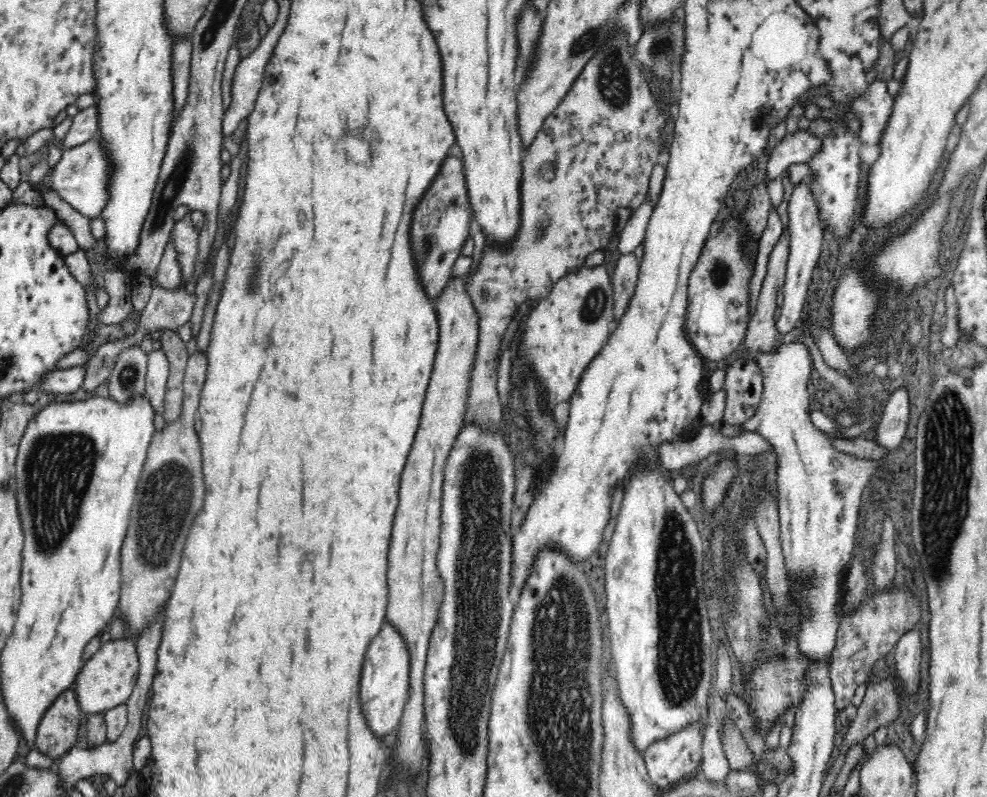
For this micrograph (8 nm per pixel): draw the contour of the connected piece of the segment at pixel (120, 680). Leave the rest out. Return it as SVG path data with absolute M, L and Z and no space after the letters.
M127 637L110 640L100 650L84 661L72 686L76 701L85 716L104 713L130 698L138 676L138 655L136 645Z

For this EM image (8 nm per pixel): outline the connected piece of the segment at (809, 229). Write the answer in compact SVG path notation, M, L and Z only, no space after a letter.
M802 182L794 186L788 200L787 212L789 216L789 254L782 290L783 300L780 302L780 318L775 322L777 332L780 332L781 336L796 329L796 322L800 320L800 314L802 314L808 295L808 284L810 284L812 272L817 266L816 262L820 261L823 256L822 248L824 248L824 232L818 221L818 207L816 207L816 201L806 183Z

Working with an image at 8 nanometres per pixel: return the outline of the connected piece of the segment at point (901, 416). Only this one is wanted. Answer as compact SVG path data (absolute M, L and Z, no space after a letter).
M898 388L884 405L881 420L872 439L877 446L889 451L902 442L910 420L910 400L906 389Z

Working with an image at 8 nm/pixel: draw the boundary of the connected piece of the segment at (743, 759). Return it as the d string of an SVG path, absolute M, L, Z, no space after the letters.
M729 718L725 720L721 741L732 771L744 771L750 764L754 764L755 759L750 749L736 725Z

